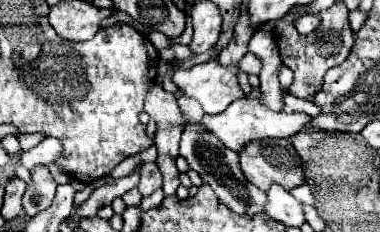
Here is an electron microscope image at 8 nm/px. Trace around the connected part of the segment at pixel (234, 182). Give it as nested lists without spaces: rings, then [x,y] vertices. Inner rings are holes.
[[[189,125],[183,131],[179,151],[187,159],[189,167],[193,171],[197,171],[203,177],[203,181],[213,187],[213,191],[219,195],[221,201],[225,201],[229,205],[231,211],[235,211],[239,215],[261,213],[263,203],[265,203],[265,193],[259,191],[257,187],[253,187],[251,183],[247,183],[247,179],[239,167],[239,155],[235,151],[229,151],[225,145],[221,145],[221,141],[217,141],[215,135],[203,131],[201,125]]]

